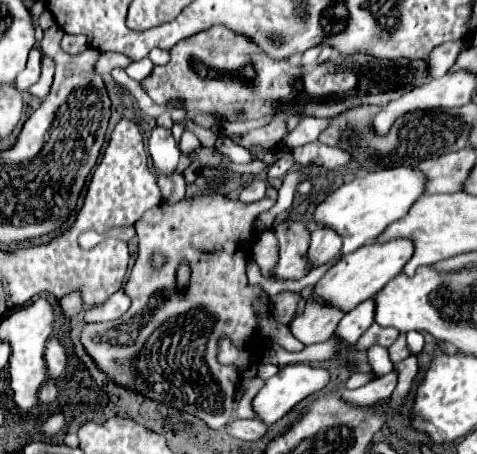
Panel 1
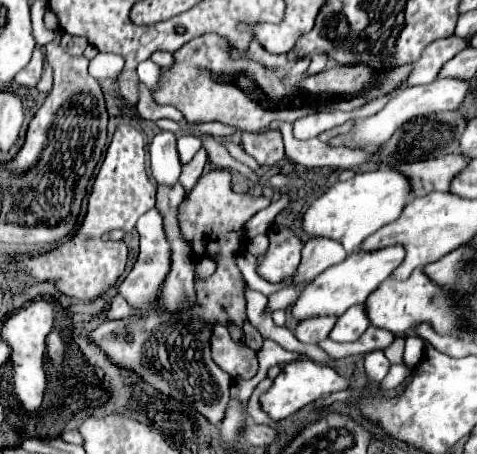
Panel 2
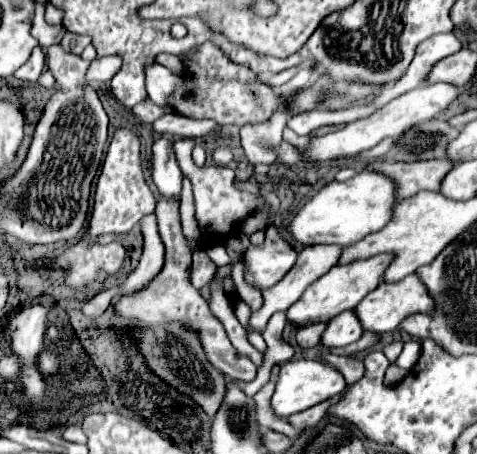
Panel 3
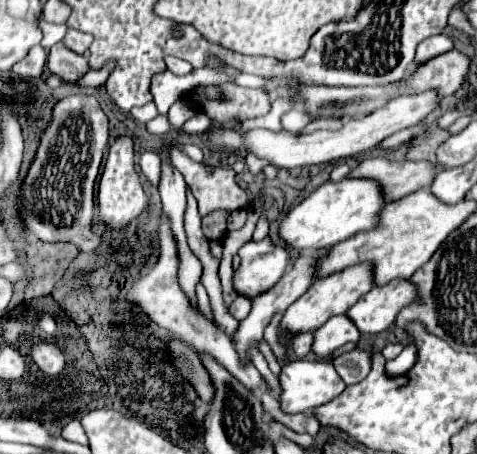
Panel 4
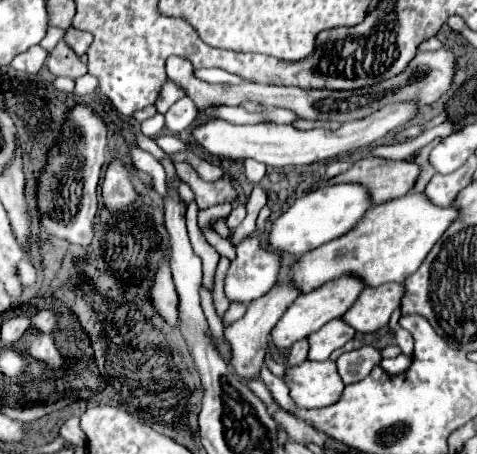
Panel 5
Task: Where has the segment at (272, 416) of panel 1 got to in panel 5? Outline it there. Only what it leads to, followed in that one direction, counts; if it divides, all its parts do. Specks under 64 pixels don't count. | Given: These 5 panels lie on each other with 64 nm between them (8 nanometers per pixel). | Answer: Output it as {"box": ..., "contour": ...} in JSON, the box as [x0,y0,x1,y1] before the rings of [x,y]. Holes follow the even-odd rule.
{"box":[284,360,344,408],"contour":[[[304,360],[298,366],[290,366],[284,382],[290,388],[290,398],[298,408],[330,406],[342,396],[344,390],[344,382],[332,360]]]}

